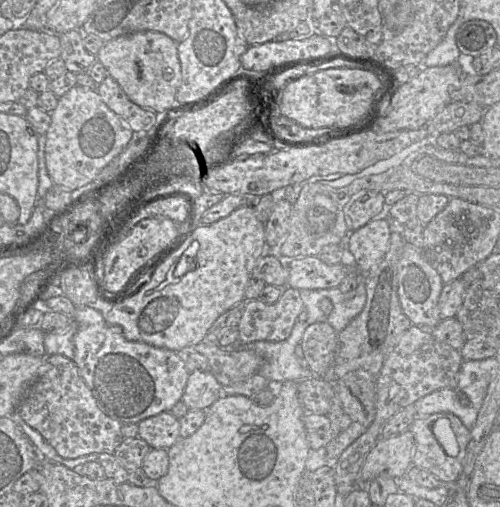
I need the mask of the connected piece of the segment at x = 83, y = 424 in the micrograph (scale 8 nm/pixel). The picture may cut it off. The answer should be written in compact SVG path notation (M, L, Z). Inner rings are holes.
M60 354L45 357L45 362L38 370L34 381L25 390L16 413L25 423L37 430L61 457L68 459L92 453L114 453L125 438L122 434L122 423L107 416L97 406L74 360Z

